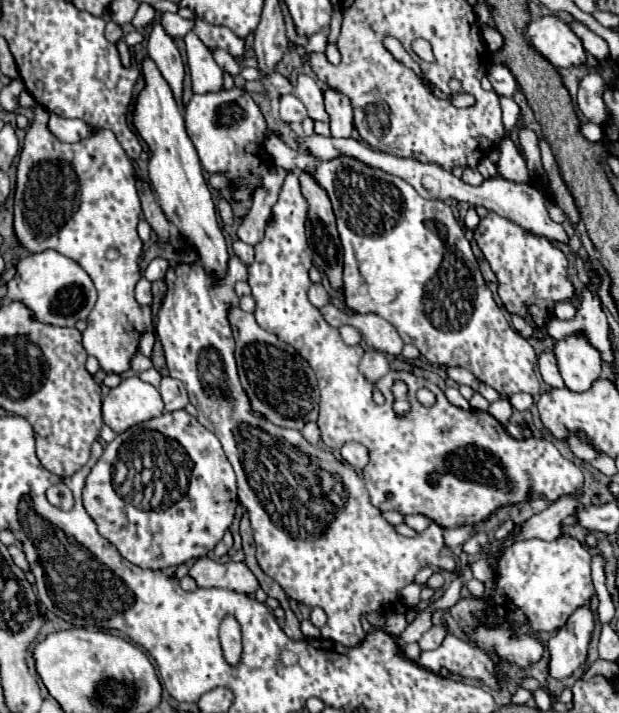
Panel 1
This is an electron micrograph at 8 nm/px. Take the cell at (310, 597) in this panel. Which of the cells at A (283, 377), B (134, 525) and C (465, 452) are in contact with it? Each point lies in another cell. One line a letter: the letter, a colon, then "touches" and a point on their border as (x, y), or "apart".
A: touches (241, 383)
B: touches (224, 453)
C: touches (369, 493)

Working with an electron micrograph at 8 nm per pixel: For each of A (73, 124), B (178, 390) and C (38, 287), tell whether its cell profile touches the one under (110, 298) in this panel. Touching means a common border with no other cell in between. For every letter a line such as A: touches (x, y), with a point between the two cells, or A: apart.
A: touches (61, 139)
B: apart
C: touches (80, 267)

